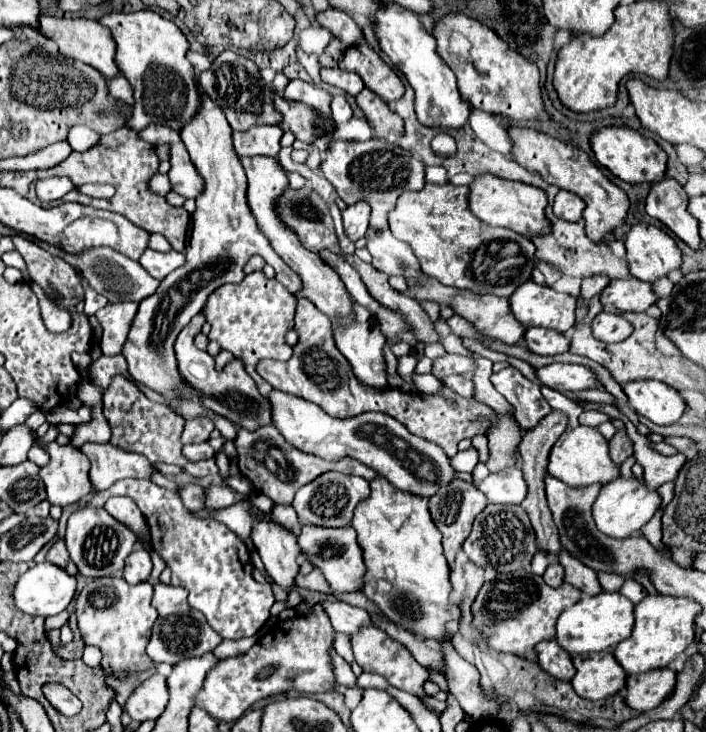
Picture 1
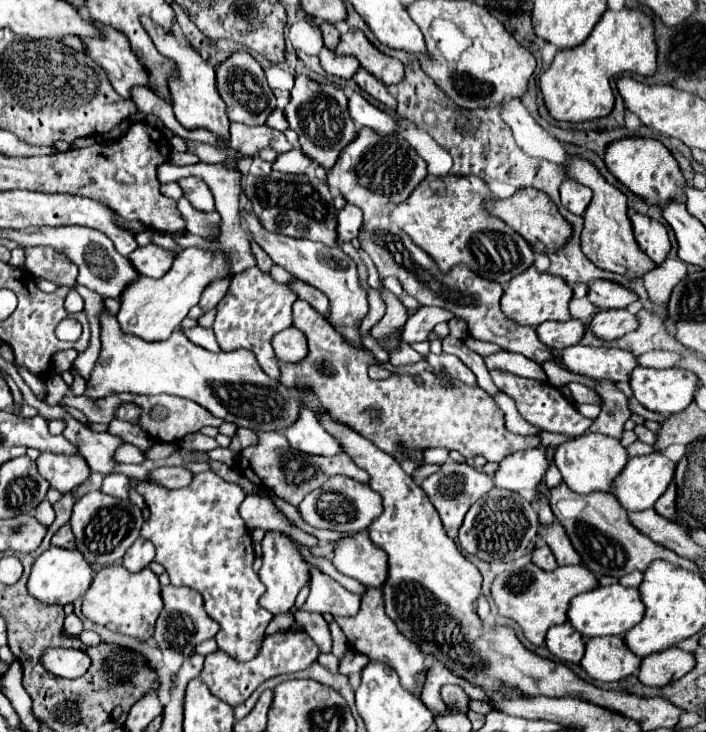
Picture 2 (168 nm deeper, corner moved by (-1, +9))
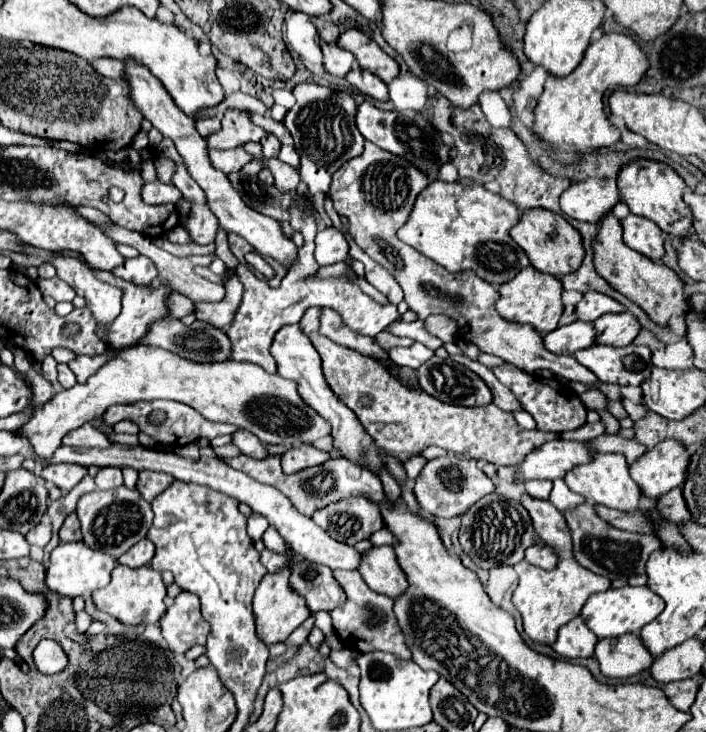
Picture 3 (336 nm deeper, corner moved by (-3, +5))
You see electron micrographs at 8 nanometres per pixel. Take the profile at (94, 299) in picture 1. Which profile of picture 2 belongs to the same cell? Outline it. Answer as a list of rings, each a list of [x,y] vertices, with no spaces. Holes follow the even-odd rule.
[[[72,289],[66,297],[65,309],[69,314],[74,314],[84,309],[84,301],[75,289]]]

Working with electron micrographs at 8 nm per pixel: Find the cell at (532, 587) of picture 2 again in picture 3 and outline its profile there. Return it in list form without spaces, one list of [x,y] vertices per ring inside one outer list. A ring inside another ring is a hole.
[[[573,556],[567,560],[561,560],[553,570],[541,570],[521,560],[519,564],[515,564],[515,572],[519,574],[519,586],[513,592],[513,604],[523,616],[525,632],[533,640],[543,644],[553,644],[557,640],[559,628],[581,612],[589,596],[611,588],[609,578],[597,576],[587,568],[581,568],[581,564],[577,564]]]

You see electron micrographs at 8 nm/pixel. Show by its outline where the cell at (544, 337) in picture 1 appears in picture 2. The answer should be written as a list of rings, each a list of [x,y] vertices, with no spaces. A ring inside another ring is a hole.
[[[573,318],[567,322],[543,322],[537,326],[539,340],[557,352],[577,344],[581,340],[583,332],[585,332],[585,328],[583,328],[581,320],[573,320]]]

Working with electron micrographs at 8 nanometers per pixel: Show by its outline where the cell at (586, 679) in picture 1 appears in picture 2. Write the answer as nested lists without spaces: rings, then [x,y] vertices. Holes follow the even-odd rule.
[[[619,636],[589,638],[581,668],[599,682],[619,682],[639,670],[641,658],[635,656]]]

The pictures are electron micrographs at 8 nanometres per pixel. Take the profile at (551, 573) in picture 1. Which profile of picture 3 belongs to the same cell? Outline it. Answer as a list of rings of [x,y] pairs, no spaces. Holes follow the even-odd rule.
[[[533,544],[525,550],[525,560],[533,566],[539,566],[543,570],[553,570],[557,566],[557,556],[551,546],[547,544]]]

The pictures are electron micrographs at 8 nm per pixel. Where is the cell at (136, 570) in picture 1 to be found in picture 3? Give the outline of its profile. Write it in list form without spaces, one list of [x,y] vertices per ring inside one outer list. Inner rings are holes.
[[[143,538],[141,542],[137,542],[133,548],[129,548],[129,552],[125,552],[121,558],[119,558],[119,564],[125,564],[129,568],[141,568],[145,564],[151,562],[155,554],[155,546],[151,540]]]

